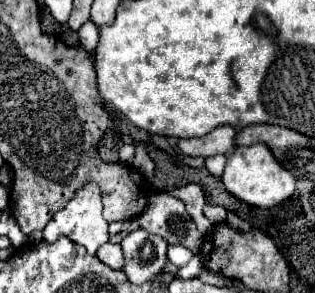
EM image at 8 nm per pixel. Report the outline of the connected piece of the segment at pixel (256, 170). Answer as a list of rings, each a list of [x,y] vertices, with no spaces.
[[[265,144],[235,148],[233,154],[227,156],[227,164],[221,180],[223,180],[223,186],[233,196],[259,208],[271,208],[287,200],[295,192],[295,176],[291,176],[291,172],[287,172],[281,164],[277,164],[277,160],[271,156],[271,150]]]

